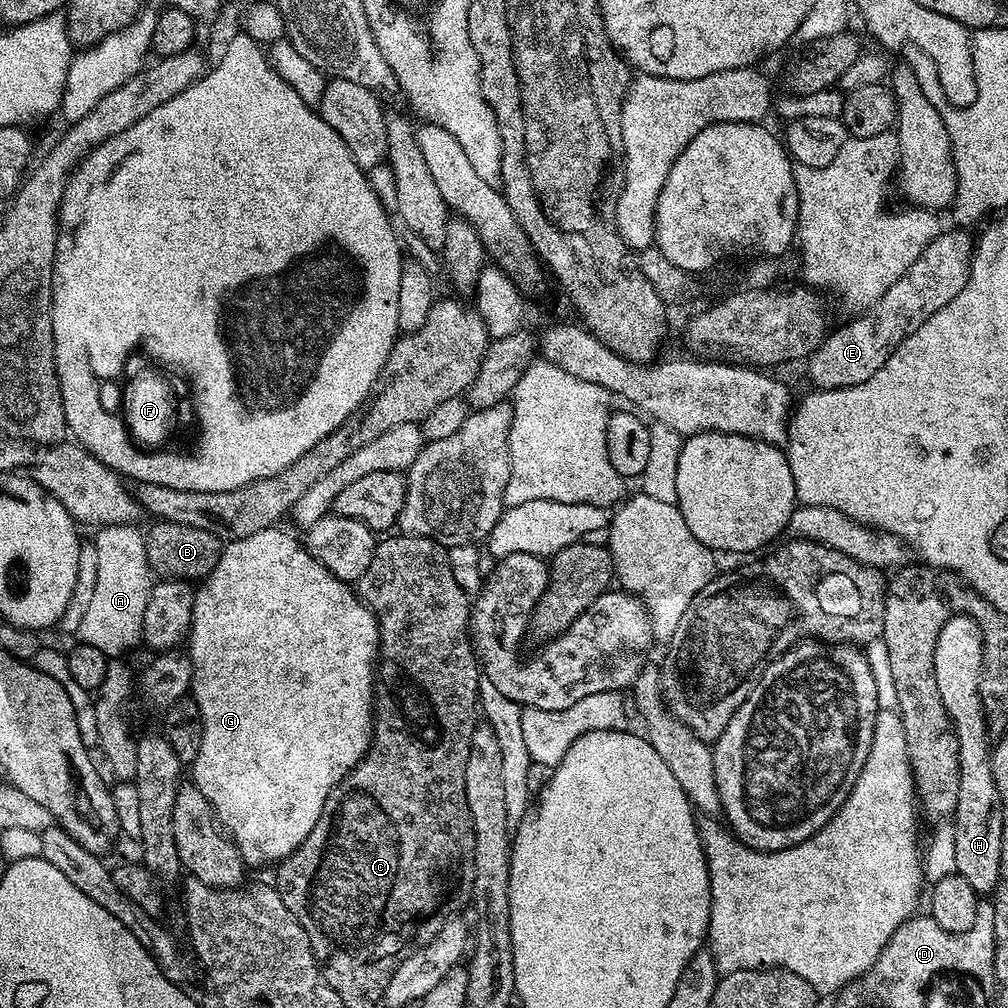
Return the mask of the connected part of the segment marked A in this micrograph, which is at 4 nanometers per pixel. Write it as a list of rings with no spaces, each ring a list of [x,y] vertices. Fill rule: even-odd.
[[[105,524],[99,529],[100,532],[94,537],[97,550],[97,574],[96,587],[84,620],[76,633],[77,639],[86,645],[94,646],[95,649],[108,658],[118,658],[125,655],[124,652],[141,643],[143,636],[142,617],[146,610],[148,595],[154,583],[154,573],[146,558],[146,546],[144,545],[145,533],[139,532],[139,527],[131,524]]]

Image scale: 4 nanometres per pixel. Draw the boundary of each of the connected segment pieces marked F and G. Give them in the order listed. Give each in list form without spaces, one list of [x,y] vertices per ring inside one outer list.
[[[133,354],[124,363],[124,412],[122,419],[132,443],[145,450],[165,447],[176,424],[176,388],[168,381],[169,373],[157,361],[144,354]]]
[[[279,527],[267,528],[250,538],[231,541],[221,551],[220,561],[214,570],[196,588],[192,631],[186,641],[186,652],[192,661],[191,699],[198,702],[202,710],[202,746],[198,758],[193,760],[190,771],[194,786],[208,799],[216,814],[219,827],[236,844],[245,865],[279,865],[314,830],[314,822],[326,806],[326,798],[342,783],[345,776],[359,764],[360,759],[372,745],[374,727],[374,689],[380,655],[380,622],[375,612],[360,599],[351,583],[340,580],[333,572],[328,572],[309,554],[307,547],[300,544],[288,532],[280,532]]]

